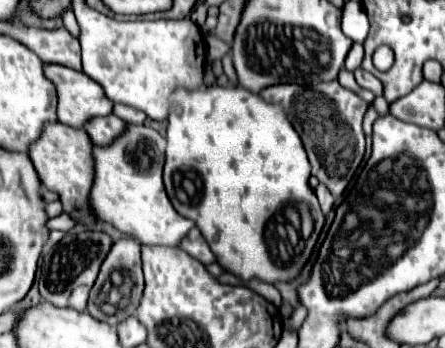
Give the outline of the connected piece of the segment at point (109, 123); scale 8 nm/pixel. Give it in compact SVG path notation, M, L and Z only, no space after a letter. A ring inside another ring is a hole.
M111 114L109 118L93 118L93 122L89 122L89 126L85 126L85 130L91 136L95 146L109 146L121 134L125 134L127 122L123 122L121 118Z

